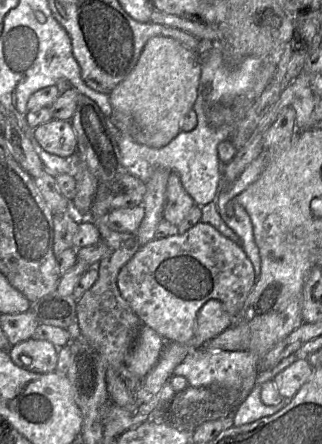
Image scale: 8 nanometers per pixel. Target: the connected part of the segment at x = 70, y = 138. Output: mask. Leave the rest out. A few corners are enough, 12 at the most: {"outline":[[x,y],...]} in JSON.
{"outline":[[52,119],[34,137],[50,154],[76,154],[77,137],[70,121]]}

